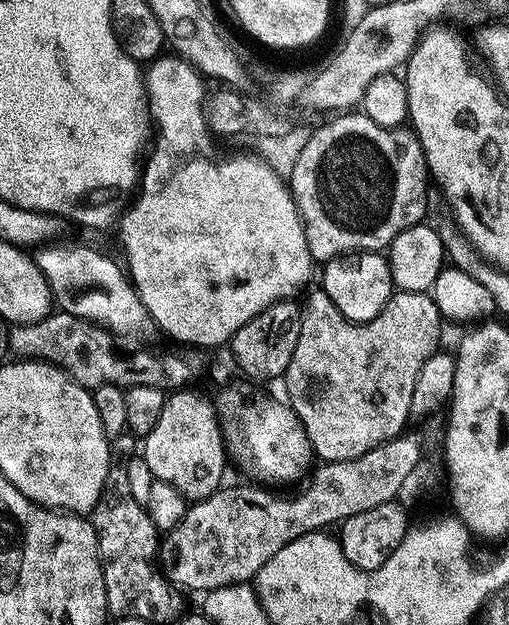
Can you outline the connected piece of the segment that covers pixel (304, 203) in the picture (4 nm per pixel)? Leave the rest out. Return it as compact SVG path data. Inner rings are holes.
M353 114L334 115L330 124L325 124L322 128L314 127L307 146L303 147L298 160L291 164L293 173L287 176L293 201L297 204L297 213L305 227L307 246L317 262L331 260L334 256L350 252L388 249L399 233L413 224L422 223L419 219L419 208L415 212L407 212L405 180L403 174L393 172L391 140L387 136L387 128L371 122L371 118L364 114L349 115Z

